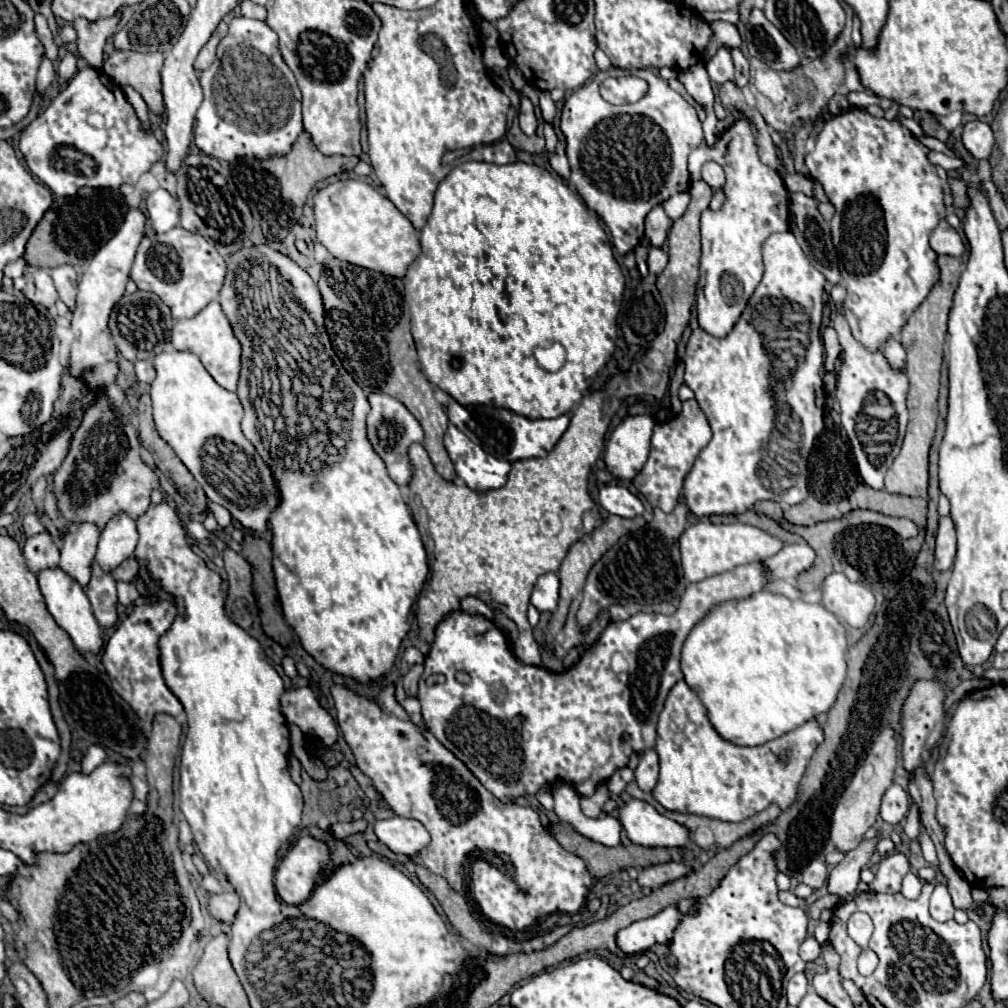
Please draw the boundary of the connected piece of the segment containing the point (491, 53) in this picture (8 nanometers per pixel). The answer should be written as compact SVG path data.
M485 49L483 63L487 65L487 69L491 69L491 67L501 67L503 69L503 65L509 65L509 59L505 57L505 53L501 49Z

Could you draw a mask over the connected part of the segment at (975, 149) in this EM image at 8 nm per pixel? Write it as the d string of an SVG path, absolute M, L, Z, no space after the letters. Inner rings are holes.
M975 119L963 127L963 145L975 159L987 159L993 149L993 131L987 123Z

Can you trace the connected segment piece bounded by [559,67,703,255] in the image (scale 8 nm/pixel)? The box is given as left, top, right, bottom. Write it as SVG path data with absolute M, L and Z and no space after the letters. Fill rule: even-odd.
M611 67L607 71L597 73L589 83L581 89L573 91L569 99L565 99L561 113L561 131L565 135L567 159L571 165L571 183L577 187L585 205L593 209L603 221L610 233L612 246L619 255L633 251L643 237L643 219L645 215L659 203L667 201L677 191L685 191L691 185L687 171L689 153L703 143L703 129L693 105L689 105L677 91L669 87L669 83L655 75L651 69L617 69ZM609 75L635 75L647 81L647 93L631 105L611 105L599 95L599 85Z

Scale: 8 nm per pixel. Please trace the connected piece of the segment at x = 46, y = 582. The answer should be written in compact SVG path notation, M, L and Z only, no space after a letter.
M53 567L53 569L43 569L37 573L37 579L39 579L39 587L41 587L41 593L45 597L45 603L47 603L47 609L49 613L55 617L57 625L63 627L75 647L81 651L81 653L97 653L101 647L103 647L103 641L101 641L101 627L97 625L95 617L93 617L93 611L91 611L91 603L83 591L83 587L73 579L69 577L61 567Z

